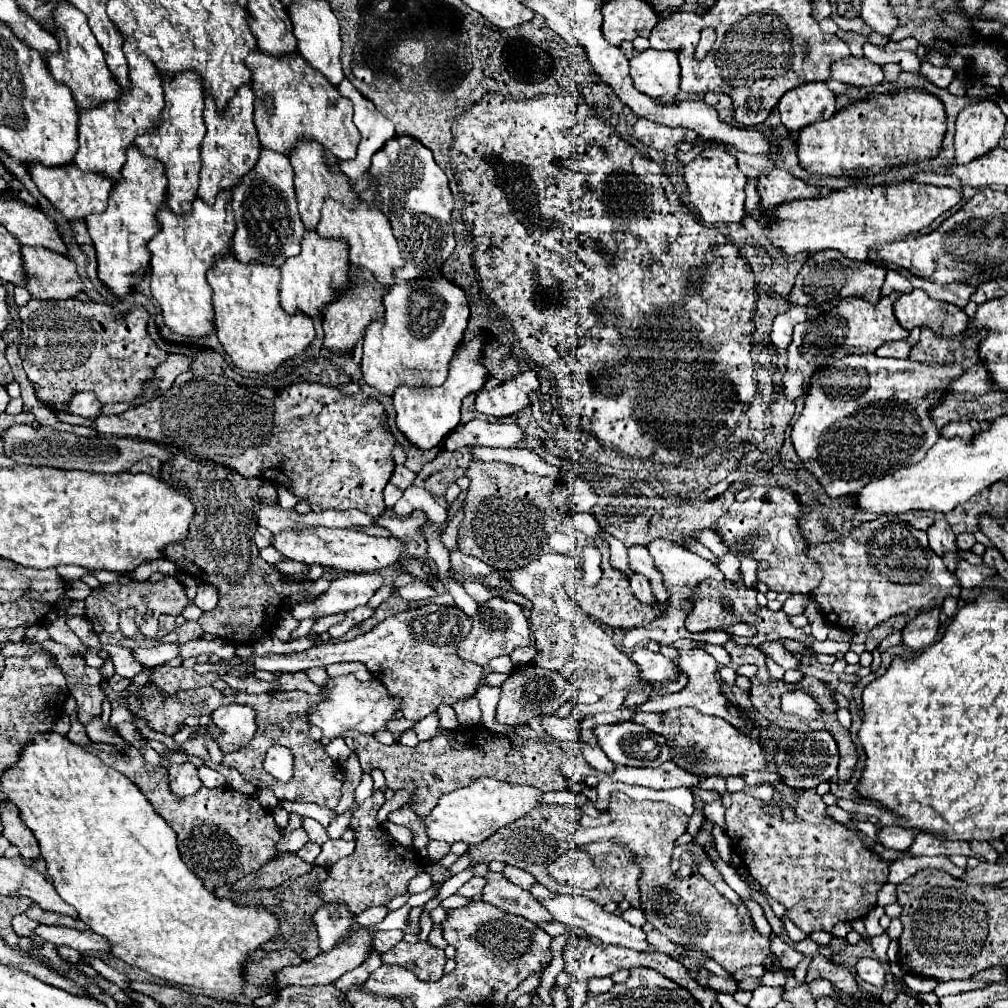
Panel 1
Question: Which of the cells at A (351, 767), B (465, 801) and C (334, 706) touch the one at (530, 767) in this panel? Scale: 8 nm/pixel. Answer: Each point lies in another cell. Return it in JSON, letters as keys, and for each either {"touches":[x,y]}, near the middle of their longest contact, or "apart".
{"A":{"touches":[359,760]},"B":{"touches":[477,778]},"C":{"touches":[359,732]}}

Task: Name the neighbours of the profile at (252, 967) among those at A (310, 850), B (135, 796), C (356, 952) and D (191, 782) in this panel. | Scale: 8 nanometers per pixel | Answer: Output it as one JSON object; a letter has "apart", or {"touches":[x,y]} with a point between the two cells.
{"A":"apart","B":{"touches":[244,971]},"C":{"touches":[282,969]},"D":"apart"}

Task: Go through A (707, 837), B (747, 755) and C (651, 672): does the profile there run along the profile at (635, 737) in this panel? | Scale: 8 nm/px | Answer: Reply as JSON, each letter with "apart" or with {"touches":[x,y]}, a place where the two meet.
{"A":"apart","B":{"touches":[656,734]},"C":"apart"}

